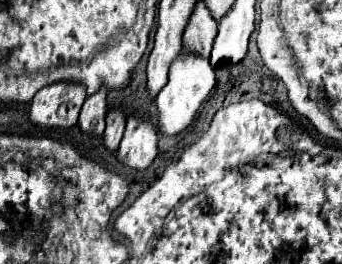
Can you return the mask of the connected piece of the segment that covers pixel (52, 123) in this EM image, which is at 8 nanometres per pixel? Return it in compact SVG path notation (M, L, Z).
M57 81L43 87L29 105L29 119L41 127L73 127L87 93L81 83Z

